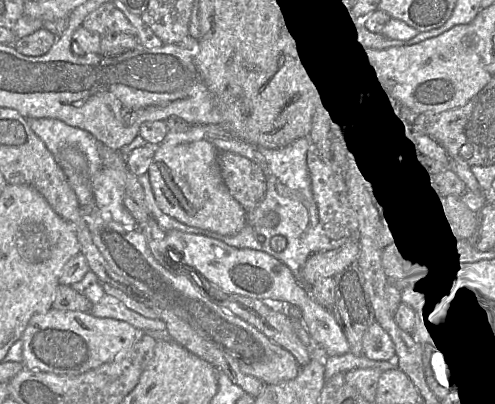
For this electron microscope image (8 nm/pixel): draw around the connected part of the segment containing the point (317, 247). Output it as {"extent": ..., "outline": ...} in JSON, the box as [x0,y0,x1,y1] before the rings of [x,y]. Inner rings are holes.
{"extent":[138,124,345,280],"outline":[[[197,124],[190,126],[184,132],[174,132],[168,129],[162,143],[176,145],[205,139],[210,141],[219,152],[232,152],[248,158],[261,167],[266,177],[266,193],[259,204],[246,214],[246,224],[242,230],[235,235],[225,236],[188,226],[163,213],[155,200],[147,172],[138,177],[138,179],[142,185],[145,202],[151,217],[157,221],[158,225],[164,231],[178,230],[185,233],[205,235],[219,239],[227,245],[238,249],[254,249],[266,252],[288,266],[297,280],[298,273],[312,254],[338,248],[344,243],[345,240],[331,240],[328,238],[320,225],[318,209],[313,197],[311,179],[307,166],[307,150],[311,142],[308,136],[298,138],[282,148],[268,149],[238,138],[224,125]],[[276,235],[284,236],[287,240],[286,248],[280,252],[273,250],[270,245],[271,238]]]}

